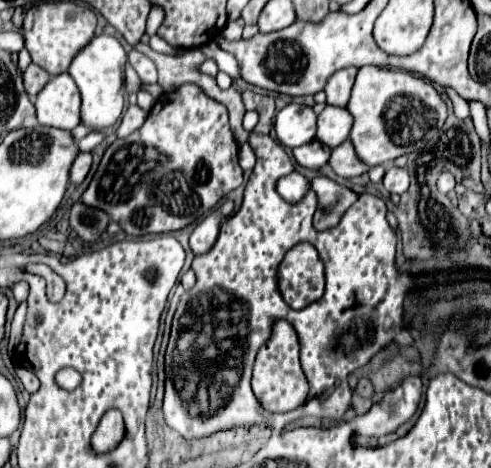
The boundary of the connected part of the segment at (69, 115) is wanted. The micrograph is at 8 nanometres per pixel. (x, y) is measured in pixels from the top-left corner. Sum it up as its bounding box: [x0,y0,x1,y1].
[36,73,80,131]

